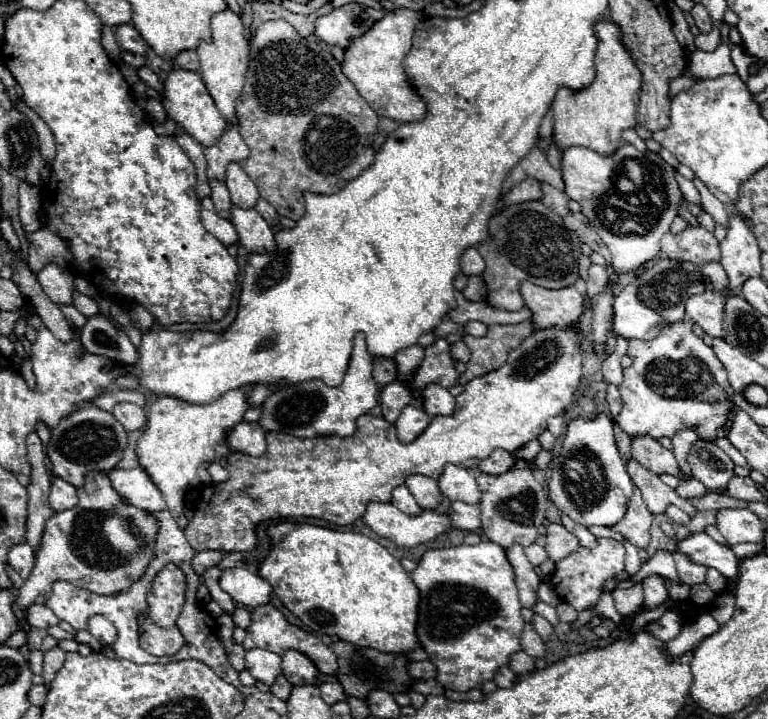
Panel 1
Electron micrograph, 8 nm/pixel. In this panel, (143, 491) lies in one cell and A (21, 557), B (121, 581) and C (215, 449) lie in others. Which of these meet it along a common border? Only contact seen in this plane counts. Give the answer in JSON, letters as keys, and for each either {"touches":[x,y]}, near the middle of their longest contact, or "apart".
{"A":"apart","B":{"touches":[125,497]},"C":{"touches":[154,484]}}

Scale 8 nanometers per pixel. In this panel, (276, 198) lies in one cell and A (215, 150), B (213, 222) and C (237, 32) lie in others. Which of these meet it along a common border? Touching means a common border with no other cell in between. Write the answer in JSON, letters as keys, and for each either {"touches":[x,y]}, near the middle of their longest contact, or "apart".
{"A":{"touches":[244,141]},"B":"apart","C":{"touches":[243,84]}}

